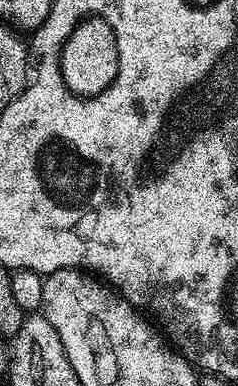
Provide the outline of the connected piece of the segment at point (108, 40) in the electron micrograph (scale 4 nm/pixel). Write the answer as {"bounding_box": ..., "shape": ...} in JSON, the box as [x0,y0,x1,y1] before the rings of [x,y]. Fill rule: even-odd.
{"bounding_box":[57,17,121,101],"shape":[[[89,17],[89,21],[73,21],[73,29],[69,29],[69,41],[61,41],[57,45],[57,77],[61,77],[61,85],[65,85],[65,93],[73,97],[73,101],[97,101],[101,93],[109,93],[113,89],[115,73],[121,73],[121,52],[117,51],[117,29],[113,29],[113,21],[109,17]],[[77,33],[93,33],[89,37],[89,45],[73,45],[77,41]]]}

